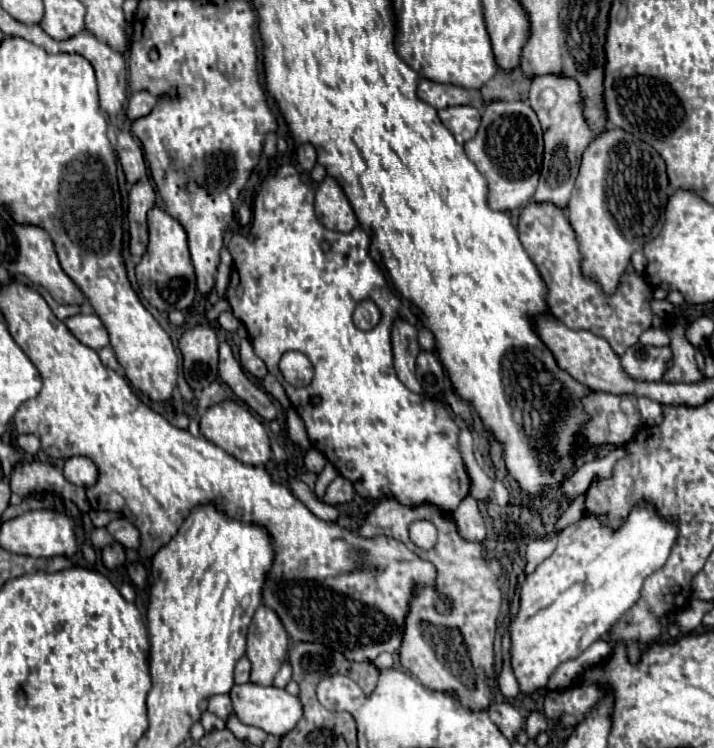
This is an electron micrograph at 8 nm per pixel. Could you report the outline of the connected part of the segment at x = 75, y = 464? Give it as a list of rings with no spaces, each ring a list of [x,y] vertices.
[[[72,456],[64,462],[64,478],[76,486],[94,486],[96,478],[98,478],[98,470],[92,464],[90,458],[86,456]]]

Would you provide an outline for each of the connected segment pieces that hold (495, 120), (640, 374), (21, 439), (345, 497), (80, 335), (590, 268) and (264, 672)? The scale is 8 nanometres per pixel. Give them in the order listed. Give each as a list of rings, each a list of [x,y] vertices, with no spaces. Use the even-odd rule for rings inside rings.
[[[490,102],[482,114],[482,126],[478,134],[466,142],[464,148],[466,156],[488,180],[488,204],[492,210],[514,210],[532,200],[538,186],[544,146],[540,122],[526,102]]]
[[[636,344],[630,346],[622,356],[622,366],[636,380],[662,380],[664,372],[668,370],[670,356],[672,354],[668,346],[656,348]]]
[[[22,434],[18,436],[18,446],[28,454],[36,454],[40,450],[40,440],[34,434]]]
[[[338,476],[330,486],[328,486],[328,490],[326,490],[326,494],[324,494],[324,502],[326,504],[332,504],[332,506],[336,506],[336,504],[346,504],[346,502],[350,502],[354,498],[354,486],[352,486],[352,482],[348,482],[346,478],[342,478],[342,476]]]
[[[76,314],[72,318],[66,318],[64,324],[82,344],[94,350],[108,346],[108,332],[96,314]]]
[[[620,128],[606,130],[604,134],[596,134],[594,140],[584,150],[580,172],[578,172],[566,210],[568,210],[568,220],[580,244],[582,270],[586,276],[596,278],[606,294],[616,292],[620,276],[630,262],[630,256],[636,250],[642,250],[642,246],[650,240],[650,236],[654,238],[656,234],[660,234],[664,226],[664,210],[668,202],[668,192],[670,192],[670,186],[668,186],[664,160],[652,146],[638,140],[636,136]]]
[[[260,606],[248,626],[246,656],[252,664],[250,680],[260,686],[272,686],[280,666],[286,662],[288,634],[280,618],[266,606]]]

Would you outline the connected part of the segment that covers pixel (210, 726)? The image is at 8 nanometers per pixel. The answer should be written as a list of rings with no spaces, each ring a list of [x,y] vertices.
[[[204,712],[200,722],[202,722],[202,726],[204,726],[204,730],[206,730],[206,732],[212,732],[212,730],[224,730],[224,728],[226,728],[226,722],[224,722],[224,720],[220,720],[218,716],[210,714],[210,712]]]

